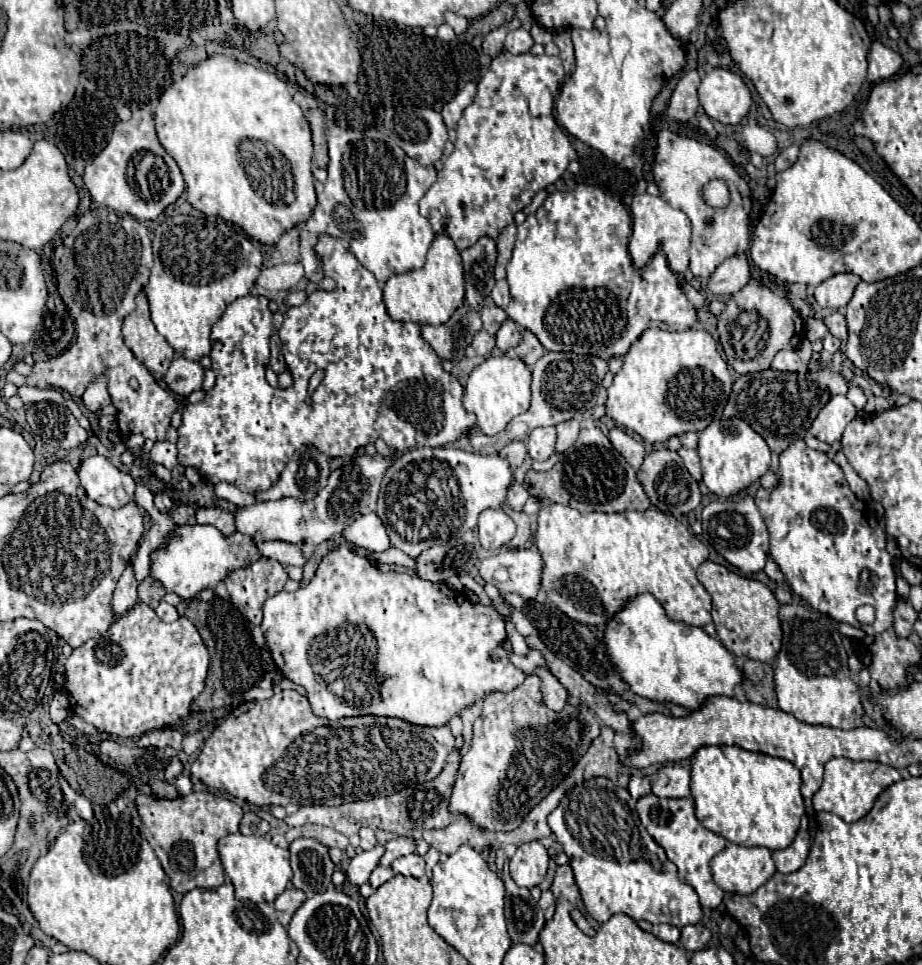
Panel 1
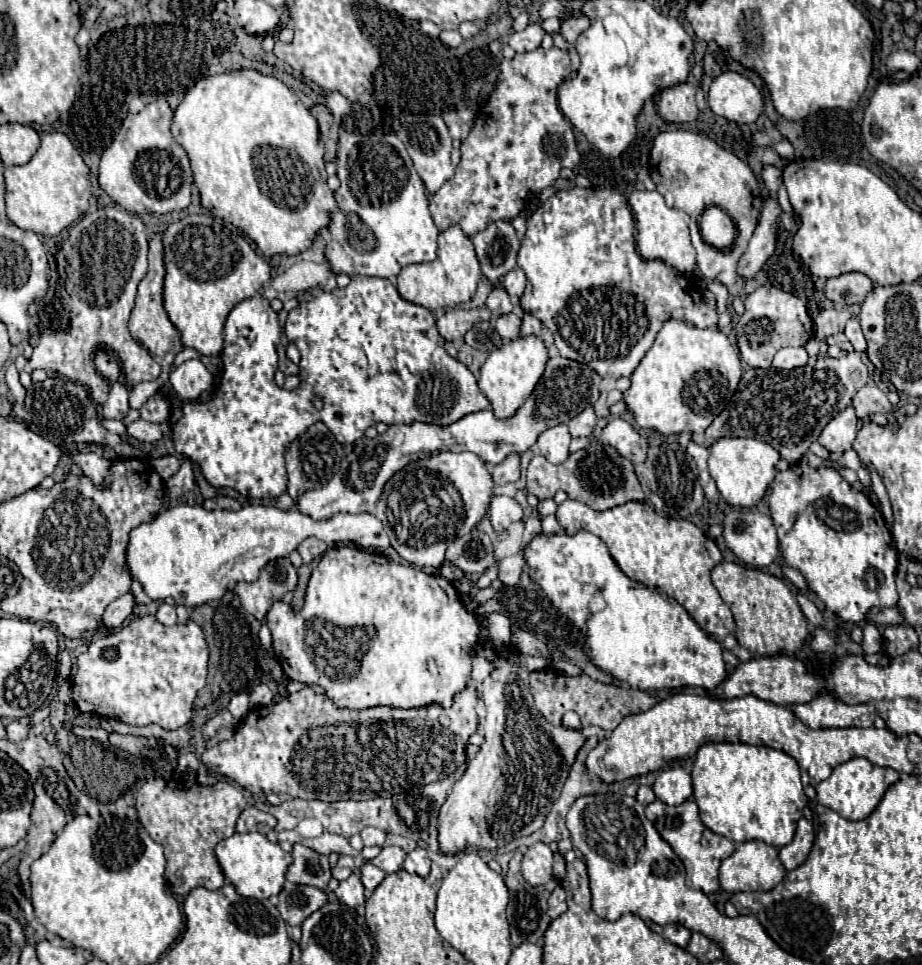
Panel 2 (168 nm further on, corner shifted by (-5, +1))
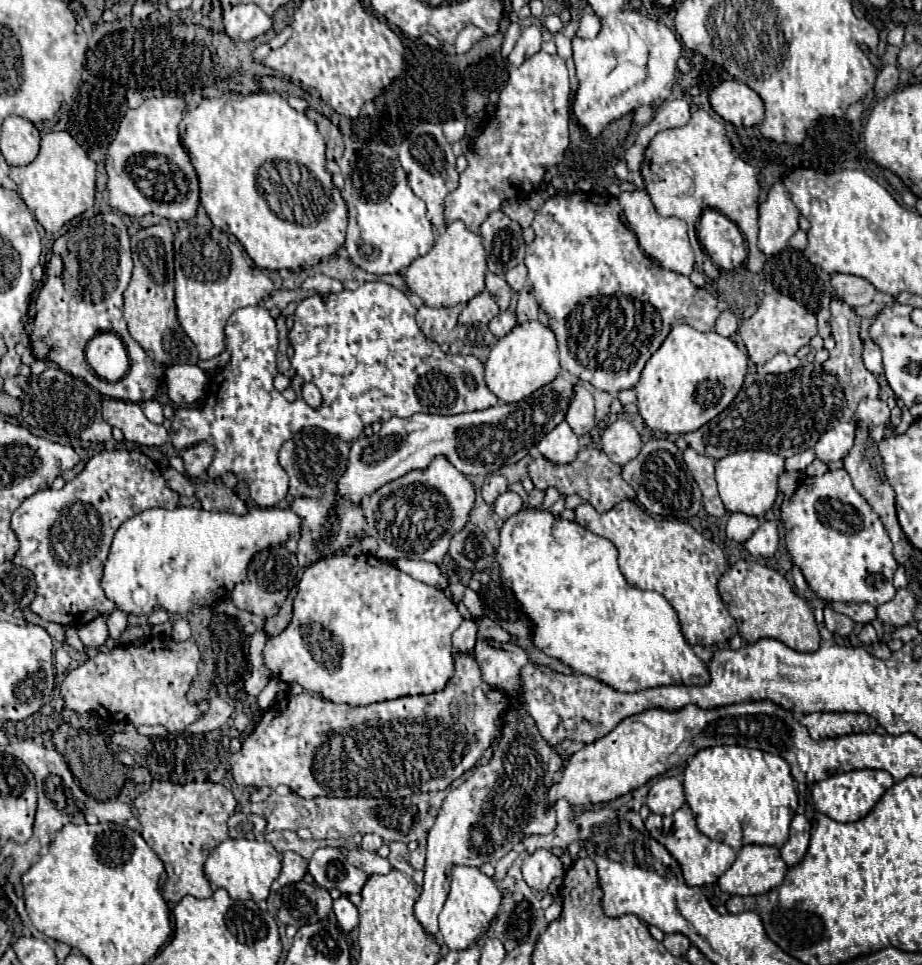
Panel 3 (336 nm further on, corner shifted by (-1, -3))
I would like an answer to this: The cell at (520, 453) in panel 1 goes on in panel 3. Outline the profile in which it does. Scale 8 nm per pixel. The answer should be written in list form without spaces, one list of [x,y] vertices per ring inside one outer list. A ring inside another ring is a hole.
[[[489,474],[489,476],[485,478],[483,490],[481,490],[483,500],[485,500],[487,504],[493,504],[493,500],[495,500],[499,494],[503,494],[503,492],[507,492],[507,478],[501,476],[501,474]]]

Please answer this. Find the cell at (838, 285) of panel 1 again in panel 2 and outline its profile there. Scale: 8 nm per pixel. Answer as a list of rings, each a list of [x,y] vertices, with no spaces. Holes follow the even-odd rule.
[[[849,272],[837,278],[829,278],[825,286],[825,294],[829,300],[835,302],[835,306],[861,304],[871,290],[873,282],[861,272]]]

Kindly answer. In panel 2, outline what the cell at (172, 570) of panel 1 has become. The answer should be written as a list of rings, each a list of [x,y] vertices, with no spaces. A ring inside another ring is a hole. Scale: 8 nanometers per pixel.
[[[177,504],[177,506],[171,506],[171,508],[167,508],[165,512],[157,514],[151,522],[143,522],[143,524],[139,524],[137,528],[133,528],[133,532],[129,534],[129,546],[127,546],[127,556],[125,556],[127,560],[125,560],[125,564],[127,564],[127,570],[129,570],[131,578],[137,580],[137,582],[141,582],[145,594],[147,594],[151,600],[173,598],[175,604],[193,608],[193,606],[207,604],[207,602],[211,602],[211,600],[219,600],[225,592],[233,592],[235,584],[241,582],[241,580],[245,580],[245,582],[255,582],[257,576],[259,576],[259,572],[261,572],[261,568],[263,568],[269,560],[281,558],[281,556],[289,556],[305,538],[311,538],[311,536],[315,536],[315,538],[319,538],[319,540],[323,540],[323,542],[327,542],[327,544],[333,544],[333,542],[349,542],[349,540],[351,540],[355,546],[361,546],[361,548],[377,548],[377,550],[389,548],[389,538],[387,538],[385,530],[383,530],[381,522],[377,522],[377,518],[373,518],[373,514],[335,514],[335,516],[331,516],[331,518],[327,518],[327,520],[313,520],[311,516],[301,514],[299,510],[279,510],[277,506],[251,506],[251,504],[249,504],[249,506],[243,506],[241,510],[221,510],[221,508],[205,510],[203,506]]]

